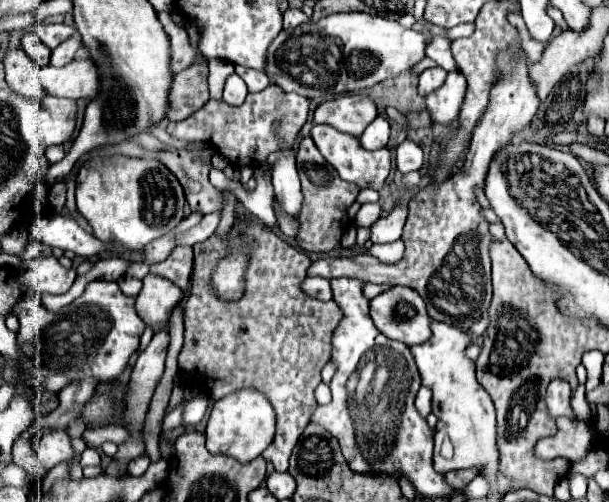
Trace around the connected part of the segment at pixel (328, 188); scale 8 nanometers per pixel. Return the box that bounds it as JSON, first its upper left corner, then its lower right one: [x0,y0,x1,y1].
[296,135,360,253]

